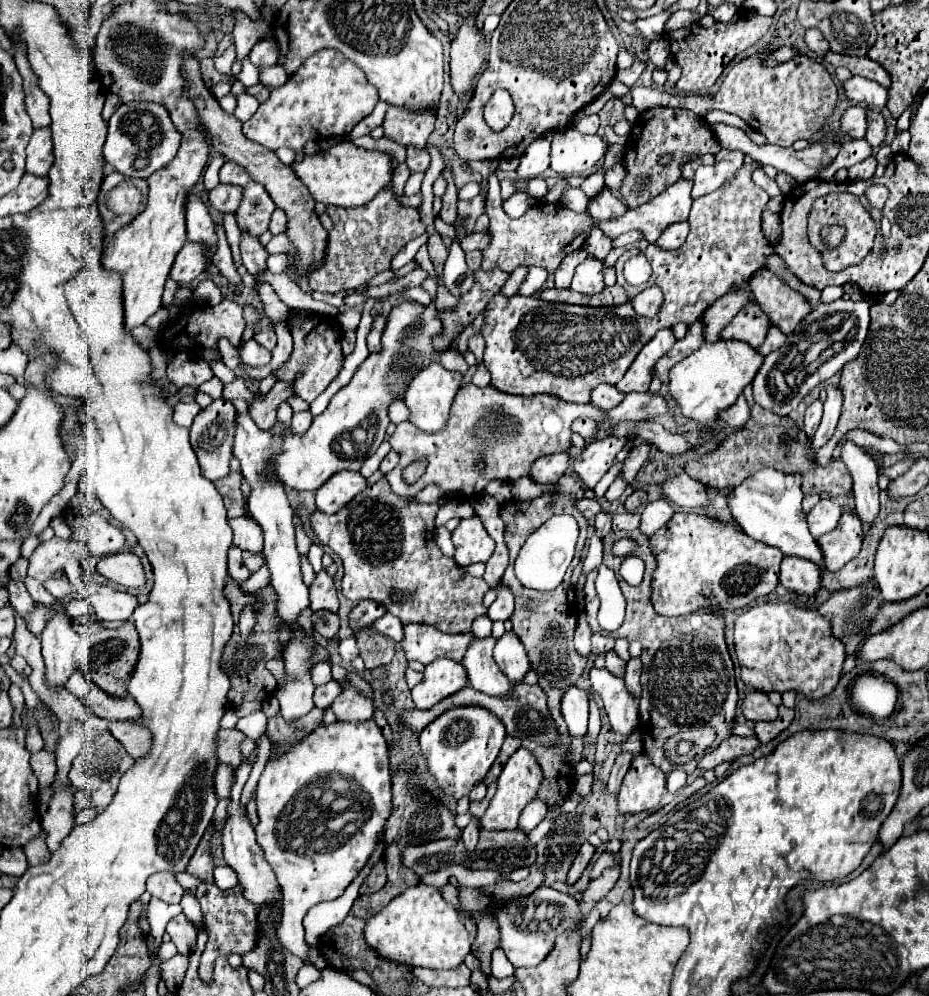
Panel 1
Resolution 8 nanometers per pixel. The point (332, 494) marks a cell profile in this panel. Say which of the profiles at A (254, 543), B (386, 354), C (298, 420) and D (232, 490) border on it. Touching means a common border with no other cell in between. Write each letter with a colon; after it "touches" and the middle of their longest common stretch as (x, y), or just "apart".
A: apart
B: touches (336, 474)
C: apart
D: apart

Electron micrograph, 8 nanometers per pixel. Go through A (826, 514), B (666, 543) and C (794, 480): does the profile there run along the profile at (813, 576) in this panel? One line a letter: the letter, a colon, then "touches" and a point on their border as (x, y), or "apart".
A: apart
B: touches (779, 569)
C: touches (804, 557)

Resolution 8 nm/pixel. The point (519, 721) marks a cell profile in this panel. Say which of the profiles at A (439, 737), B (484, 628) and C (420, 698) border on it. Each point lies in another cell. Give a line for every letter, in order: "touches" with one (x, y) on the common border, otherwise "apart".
A: touches (467, 705)
B: apart
C: touches (442, 700)

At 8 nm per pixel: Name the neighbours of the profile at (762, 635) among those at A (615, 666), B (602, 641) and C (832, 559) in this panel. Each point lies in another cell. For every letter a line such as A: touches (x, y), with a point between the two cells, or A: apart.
A: apart
B: apart
C: apart

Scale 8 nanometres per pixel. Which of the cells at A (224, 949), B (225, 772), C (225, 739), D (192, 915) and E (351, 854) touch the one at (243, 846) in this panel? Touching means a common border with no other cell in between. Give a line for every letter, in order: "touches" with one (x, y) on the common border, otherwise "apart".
A: touches (246, 898)
B: touches (232, 782)
C: touches (240, 752)
D: apart
E: touches (273, 874)

